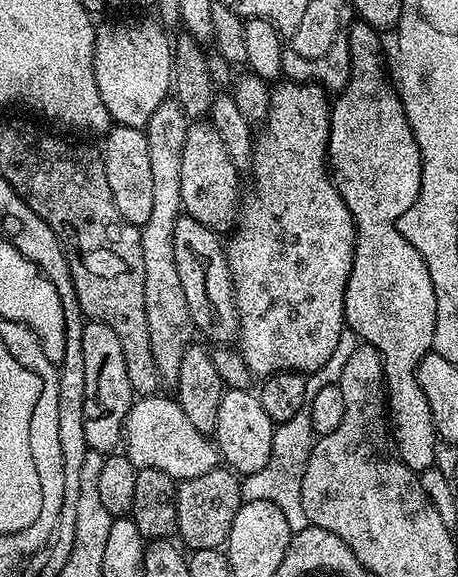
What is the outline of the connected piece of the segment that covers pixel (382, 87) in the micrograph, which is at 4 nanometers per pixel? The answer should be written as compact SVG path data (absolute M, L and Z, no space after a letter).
M358 19L349 28L350 77L345 88L333 98L330 107L330 148L328 165L332 170L334 186L346 201L348 211L354 220L354 262L348 275L344 291L345 328L359 333L361 340L382 354L382 376L386 378L386 407L388 428L392 434L392 444L399 459L412 472L425 474L425 469L433 470L437 459L440 438L434 426L432 407L428 395L418 382L418 365L434 347L436 331L436 291L432 287L432 275L428 263L400 235L397 223L400 215L408 211L418 201L422 190L422 156L414 138L412 127L406 118L399 90L386 78L386 65L382 62L382 41L379 30L373 29L367 21Z

